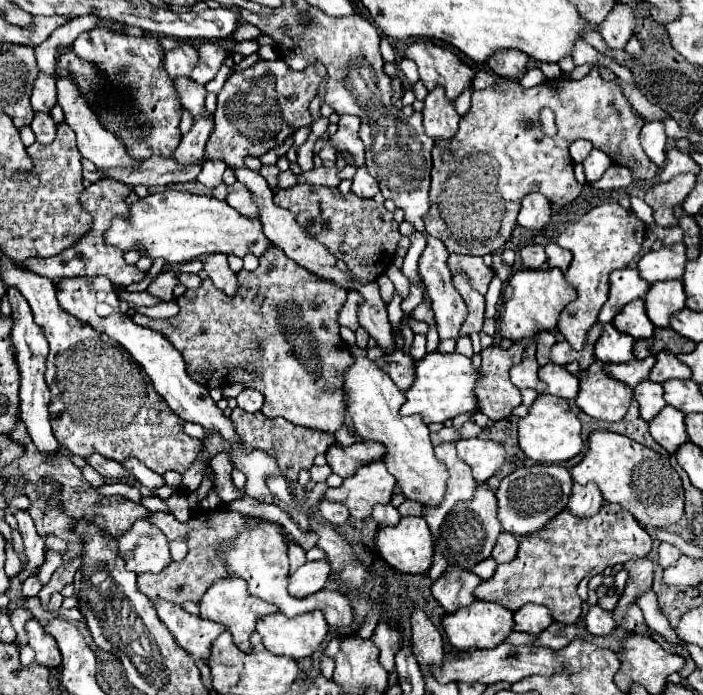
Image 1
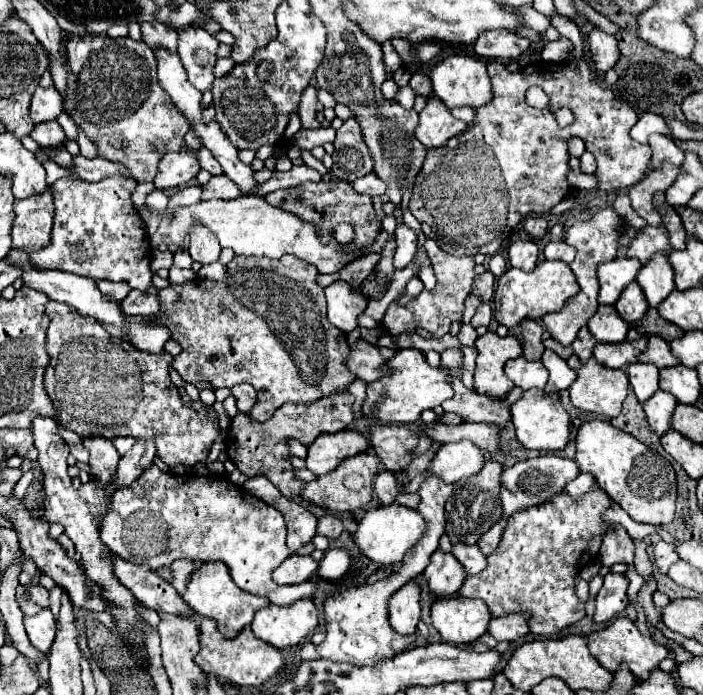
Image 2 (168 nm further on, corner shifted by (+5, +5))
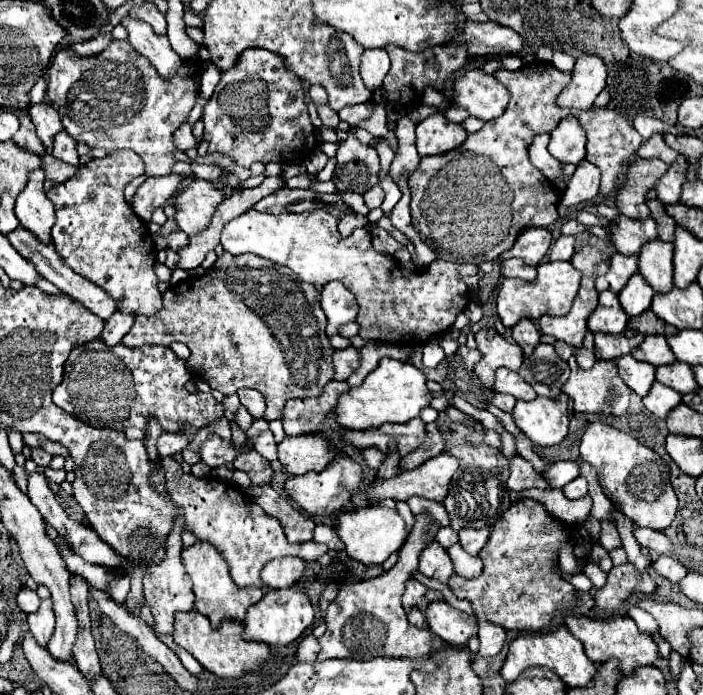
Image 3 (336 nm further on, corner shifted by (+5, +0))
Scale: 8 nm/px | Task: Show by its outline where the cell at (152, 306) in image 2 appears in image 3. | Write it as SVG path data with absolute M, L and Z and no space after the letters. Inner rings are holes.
M115 311L111 319L105 321L105 329L101 333L101 339L107 343L107 345L117 345L121 343L123 335L131 329L133 325L133 319L135 315L123 315L121 311Z

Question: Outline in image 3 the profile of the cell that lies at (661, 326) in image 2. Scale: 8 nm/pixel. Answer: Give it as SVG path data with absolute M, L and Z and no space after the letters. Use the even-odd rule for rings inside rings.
M651 309L643 311L637 317L631 317L627 323L629 333L641 333L641 335L665 335L669 331L669 325L661 321Z

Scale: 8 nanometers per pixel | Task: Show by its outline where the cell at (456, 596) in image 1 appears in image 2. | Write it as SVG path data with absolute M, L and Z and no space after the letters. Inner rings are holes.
M441 550L433 552L429 566L425 568L425 578L435 596L453 596L459 592L461 582L465 580L465 570L457 562L453 554L445 554Z

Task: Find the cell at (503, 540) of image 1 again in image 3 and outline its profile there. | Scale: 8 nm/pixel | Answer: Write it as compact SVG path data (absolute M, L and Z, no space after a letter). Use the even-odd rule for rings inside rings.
M483 527L483 529L461 529L459 531L459 543L463 545L463 549L467 553L477 555L485 547L485 543L489 541L489 535L491 535L491 531L487 527Z

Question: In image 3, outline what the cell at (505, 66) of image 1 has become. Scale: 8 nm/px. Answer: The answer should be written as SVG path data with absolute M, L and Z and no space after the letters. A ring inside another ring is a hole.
M465 21L465 45L469 55L517 55L523 49L523 37L493 21Z

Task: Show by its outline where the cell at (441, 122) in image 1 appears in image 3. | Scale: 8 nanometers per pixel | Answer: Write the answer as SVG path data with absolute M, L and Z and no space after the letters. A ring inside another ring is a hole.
M433 113L417 125L417 151L421 157L441 155L465 141L467 133L461 125L451 123L443 117L443 113Z

